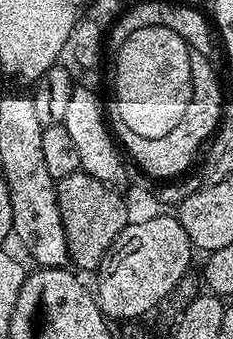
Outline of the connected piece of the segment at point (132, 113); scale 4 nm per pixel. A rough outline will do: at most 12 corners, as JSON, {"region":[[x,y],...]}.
{"region":[[139,24],[114,61],[114,109],[160,139],[192,99],[191,48]]}

